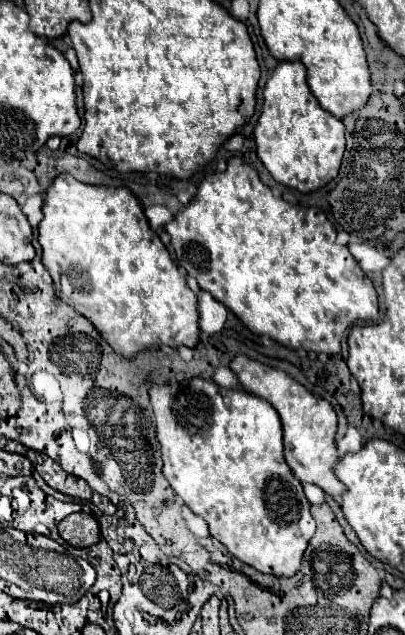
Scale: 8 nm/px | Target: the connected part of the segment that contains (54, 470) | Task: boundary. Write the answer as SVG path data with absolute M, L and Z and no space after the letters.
M22 449L20 451L24 457L28 457L34 465L34 469L42 475L42 479L56 491L70 495L74 499L80 501L92 501L94 491L84 483L84 479L78 479L70 473L66 473L56 461L52 461L48 455L38 453L38 451L30 451L30 449Z

